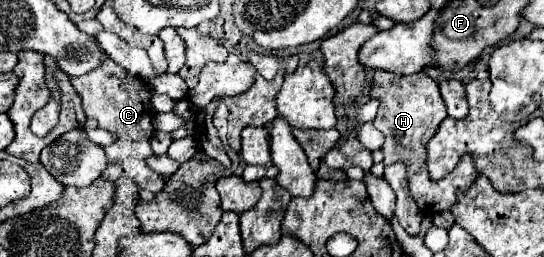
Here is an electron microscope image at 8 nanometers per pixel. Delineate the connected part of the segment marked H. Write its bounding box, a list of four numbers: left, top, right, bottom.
[372,70,478,216]

